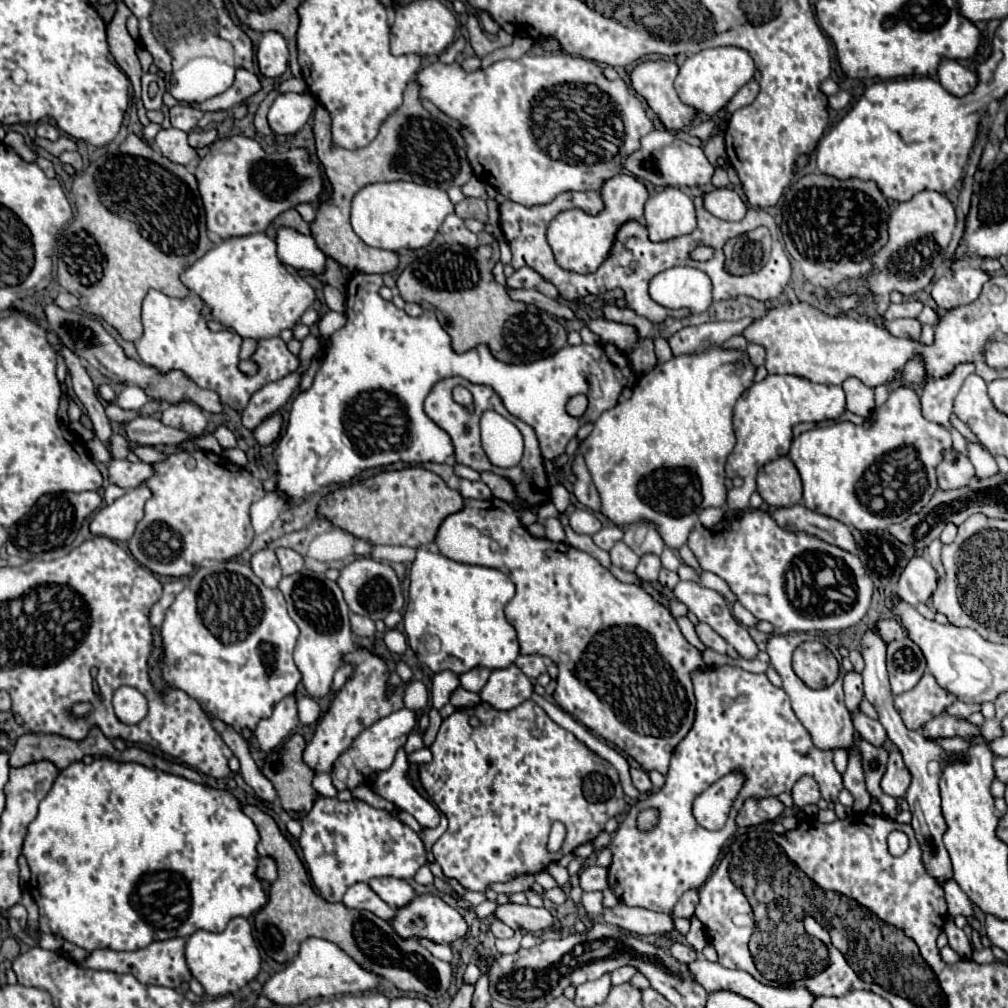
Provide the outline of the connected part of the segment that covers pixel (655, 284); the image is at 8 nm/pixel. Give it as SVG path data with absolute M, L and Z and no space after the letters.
M676 266L652 278L650 296L666 308L704 312L712 304L712 282L702 270Z

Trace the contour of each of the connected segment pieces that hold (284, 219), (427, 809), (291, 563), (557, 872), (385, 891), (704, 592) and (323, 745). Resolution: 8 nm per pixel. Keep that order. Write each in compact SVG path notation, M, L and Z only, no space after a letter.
M286 210L286 212L282 212L282 214L270 224L270 228L266 230L266 234L272 234L272 230L274 230L274 228L280 228L280 226L290 226L290 228L302 232L302 234L310 234L308 224L302 220L302 216L300 216L296 210Z
M400 748L396 752L396 758L390 770L380 772L374 778L374 792L390 800L392 804L396 804L400 810L412 814L420 822L420 826L436 828L440 822L438 810L432 806L432 802L428 802L414 790L414 786L406 778L406 770L408 770L406 752L404 748Z
M278 548L276 556L280 560L280 568L284 574L296 574L304 568L304 558L290 548Z
M550 864L550 866L548 866L548 872L558 880L558 886L566 886L568 880L570 880L568 870L566 870L564 866L560 866L560 864Z
M372 878L368 884L388 906L394 906L394 910L408 906L416 894L406 880L398 878Z
M678 582L674 596L692 610L700 622L710 624L728 644L732 644L742 658L754 658L758 648L748 634L748 628L736 622L730 604L710 588L702 588L698 582Z
M354 650L352 654L346 654L344 660L354 666L354 676L348 678L344 688L334 696L328 712L318 722L318 728L314 732L312 742L304 750L304 762L316 772L330 772L334 758L338 758L338 754L342 754L342 750L346 750L346 746L350 746L350 742L366 726L374 724L378 718L382 718L386 714L392 714L394 710L404 708L404 702L402 702L402 690L404 688L398 688L388 700L384 696L386 680L388 680L388 670L386 670L384 660L376 658L368 650Z

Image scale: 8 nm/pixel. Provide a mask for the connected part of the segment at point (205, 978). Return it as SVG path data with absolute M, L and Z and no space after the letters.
M232 918L224 932L198 930L186 940L186 962L192 976L204 986L210 996L226 996L238 992L252 982L260 972L260 952L252 936L252 926L246 918Z

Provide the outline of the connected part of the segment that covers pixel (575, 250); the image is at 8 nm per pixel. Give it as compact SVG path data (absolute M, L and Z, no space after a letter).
M618 174L610 178L610 182L606 182L606 186L602 186L600 192L606 202L606 210L602 210L602 214L590 216L582 210L566 210L558 214L548 228L548 244L552 246L558 264L566 270L574 270L580 274L594 272L606 260L606 254L610 252L618 226L622 226L622 222L628 222L630 218L640 220L644 216L648 190L634 176Z

